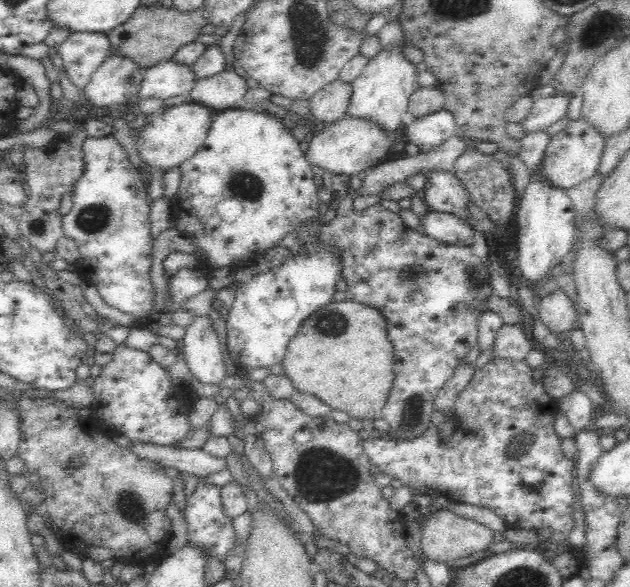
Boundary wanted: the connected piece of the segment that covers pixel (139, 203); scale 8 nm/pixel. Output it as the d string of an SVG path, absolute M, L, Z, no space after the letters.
M112 134L103 138L86 137L82 142L84 172L74 184L72 209L61 219L63 236L72 239L81 252L81 259L75 262L76 271L83 281L97 288L106 304L132 314L136 322L144 326L151 321L150 310L154 302L154 286L150 281L152 266L152 241L150 241L150 208L145 195L145 185L138 170L130 163L122 146Z

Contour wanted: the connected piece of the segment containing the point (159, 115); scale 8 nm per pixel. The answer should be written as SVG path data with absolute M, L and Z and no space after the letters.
M190 101L173 107L163 106L148 114L135 139L135 148L142 163L150 166L150 170L160 169L167 172L192 158L192 155L204 144L204 138L212 124L210 116L212 116L210 108Z

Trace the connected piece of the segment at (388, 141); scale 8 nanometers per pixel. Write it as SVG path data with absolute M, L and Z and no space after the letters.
M346 116L336 122L326 123L326 126L327 128L323 132L316 133L316 135L312 137L308 143L306 152L304 152L306 161L308 161L312 167L317 166L326 173L330 172L346 176L350 176L351 174L356 175L357 173L362 172L362 170L367 171L372 167L375 167L382 158L384 158L385 163L386 153L401 153L402 156L400 158L407 156L405 146L407 145L409 138L404 134L403 128L396 130L394 133L384 133L384 131L380 131L380 127L378 127L376 123L372 123L372 121L364 121L364 119L358 117Z

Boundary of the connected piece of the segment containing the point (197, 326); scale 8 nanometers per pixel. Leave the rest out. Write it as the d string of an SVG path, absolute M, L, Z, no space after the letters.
M195 315L185 326L183 359L202 384L222 384L228 374L220 340L209 317Z

